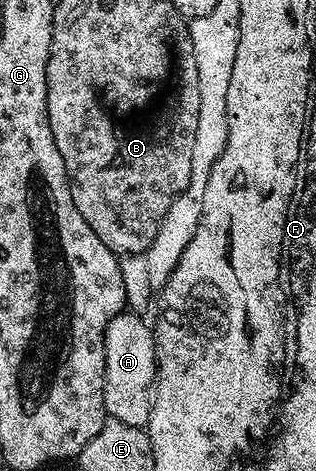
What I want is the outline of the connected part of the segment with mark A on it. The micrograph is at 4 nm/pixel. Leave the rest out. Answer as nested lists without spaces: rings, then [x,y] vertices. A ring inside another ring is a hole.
[[[136,311],[118,314],[104,332],[106,371],[104,372],[104,412],[113,421],[147,426],[152,391],[156,383],[156,338]]]

